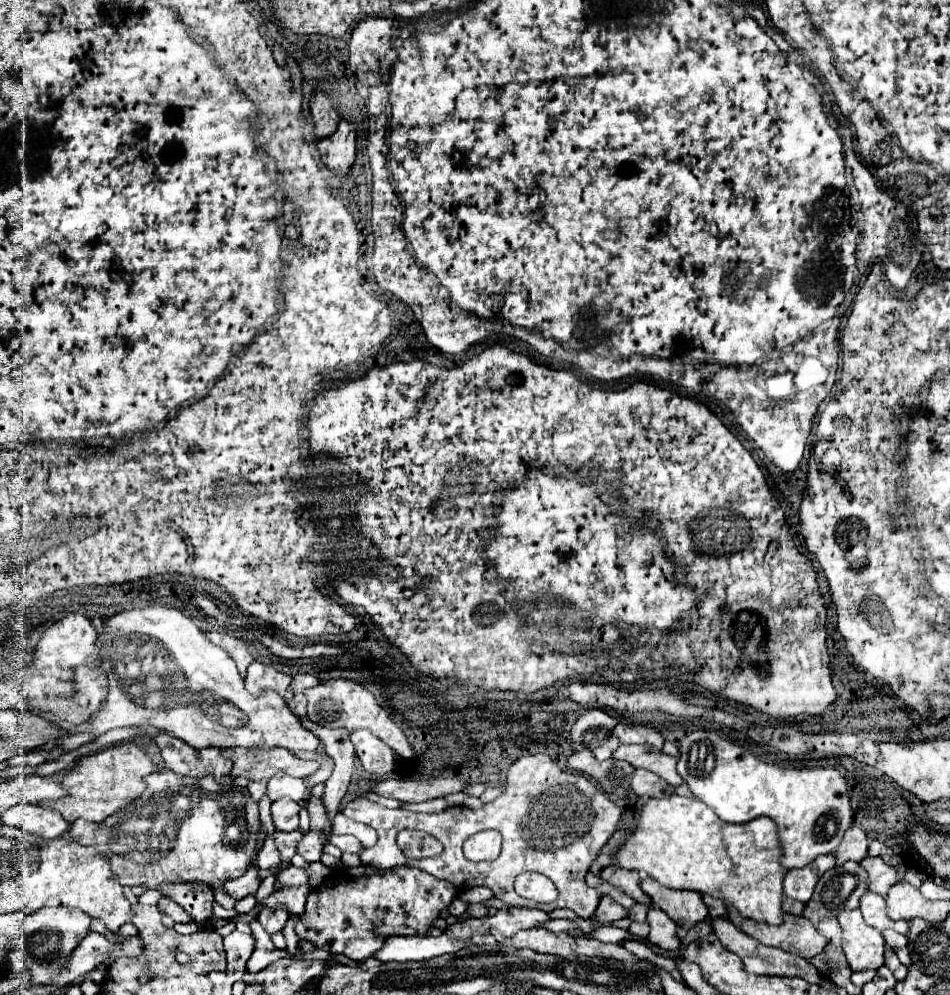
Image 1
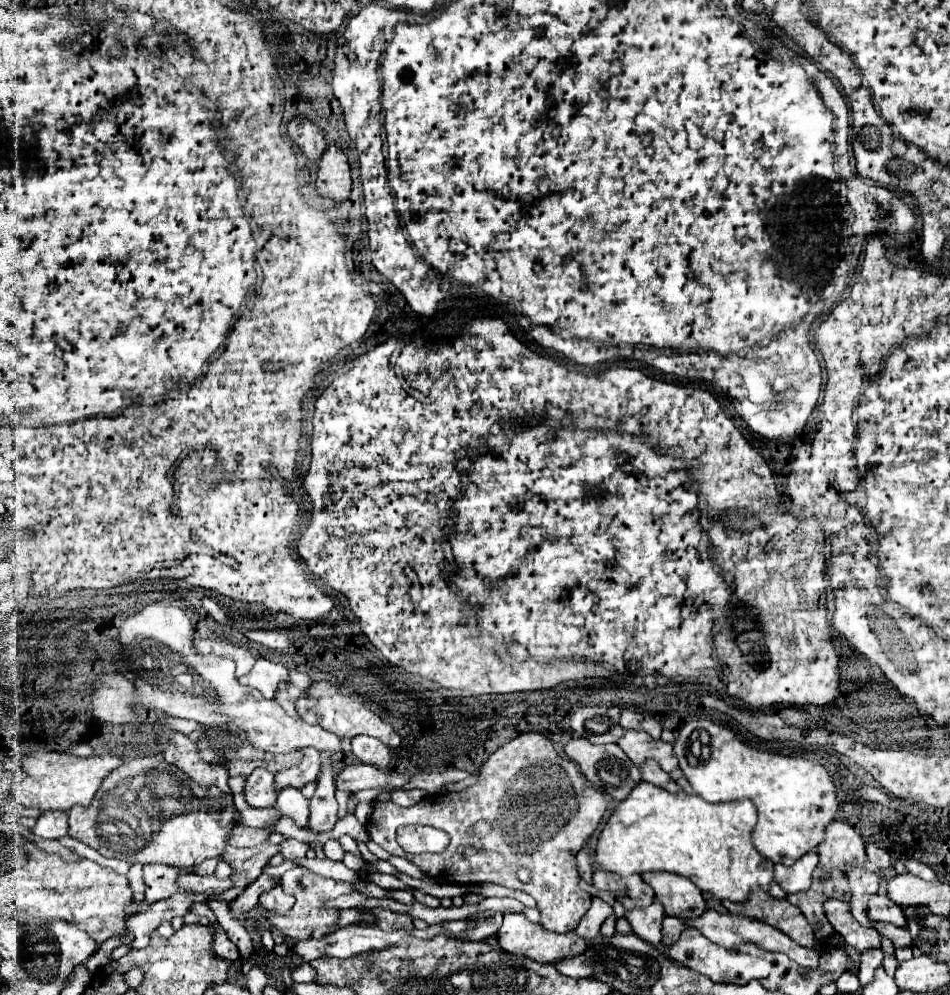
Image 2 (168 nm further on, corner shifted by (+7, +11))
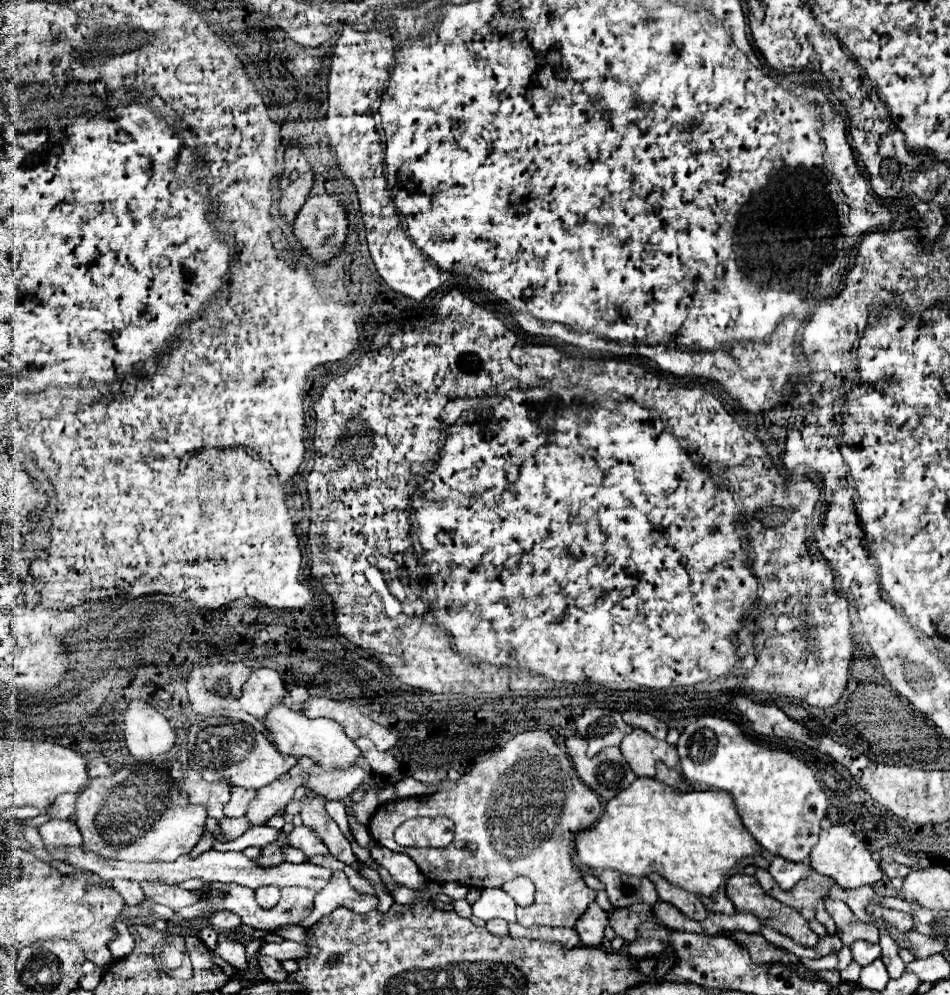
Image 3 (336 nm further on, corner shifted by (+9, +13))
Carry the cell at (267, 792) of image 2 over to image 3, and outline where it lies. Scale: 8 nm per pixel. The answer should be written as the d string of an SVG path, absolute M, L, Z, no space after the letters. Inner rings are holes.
M234 786L232 788L232 796L230 796L228 804L224 806L224 814L228 818L240 818L240 816L244 816L244 812L248 808L248 802L252 800L254 794L256 794L256 790L248 790L248 788Z

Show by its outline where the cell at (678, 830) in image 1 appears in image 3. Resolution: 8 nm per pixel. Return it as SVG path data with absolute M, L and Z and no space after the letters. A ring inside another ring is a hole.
M646 776L614 796L596 826L576 834L576 856L582 866L594 872L610 868L638 878L656 872L696 896L714 896L724 874L740 858L760 852L728 792L680 792Z

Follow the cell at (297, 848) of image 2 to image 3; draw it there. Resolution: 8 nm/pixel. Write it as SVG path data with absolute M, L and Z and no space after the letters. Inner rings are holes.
M272 842L272 844L266 844L260 852L260 856L254 860L254 864L258 868L274 868L276 864L280 864L284 858L282 858L282 842Z

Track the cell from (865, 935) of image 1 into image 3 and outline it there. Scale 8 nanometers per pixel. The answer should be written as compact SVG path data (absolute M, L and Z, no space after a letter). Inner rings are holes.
M826 898L826 910L836 922L836 936L850 946L856 940L866 940L872 944L878 944L878 928L874 924L862 922L854 916L854 912L840 900Z

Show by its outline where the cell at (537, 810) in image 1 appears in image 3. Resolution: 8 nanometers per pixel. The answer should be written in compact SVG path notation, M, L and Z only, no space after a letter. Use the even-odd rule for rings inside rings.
M532 730L532 732L514 736L498 752L494 752L488 760L478 762L470 772L466 772L458 780L458 784L452 790L440 790L430 796L416 796L416 798L386 802L372 816L370 834L380 846L390 848L394 852L406 852L430 882L438 882L438 884L458 882L458 884L474 886L474 888L502 888L508 880L526 876L534 882L536 894L534 894L532 906L526 906L524 910L516 910L518 924L522 924L526 928L530 928L530 926L574 928L578 918L596 900L596 890L586 886L580 870L576 868L576 864L572 864L574 838L576 838L578 830L592 826L600 818L600 814L602 814L602 806L600 806L598 794L594 790L590 790L578 778L568 754L556 746L556 742L552 740L552 736L548 732ZM416 816L446 816L446 818L450 818L456 824L454 840L444 848L434 848L434 846L422 846L422 836L408 836L408 838L414 838L412 846L406 846L406 842L402 846L396 838L396 828L402 822L406 822L408 818L416 818Z

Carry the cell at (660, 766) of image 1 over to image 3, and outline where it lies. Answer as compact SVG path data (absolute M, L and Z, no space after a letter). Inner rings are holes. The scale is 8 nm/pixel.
M634 728L632 734L628 734L622 740L620 750L636 776L654 778L656 776L656 762L664 762L666 766L674 768L680 760L678 752L672 744L658 740L658 738L650 736L648 732L642 732L640 728Z

